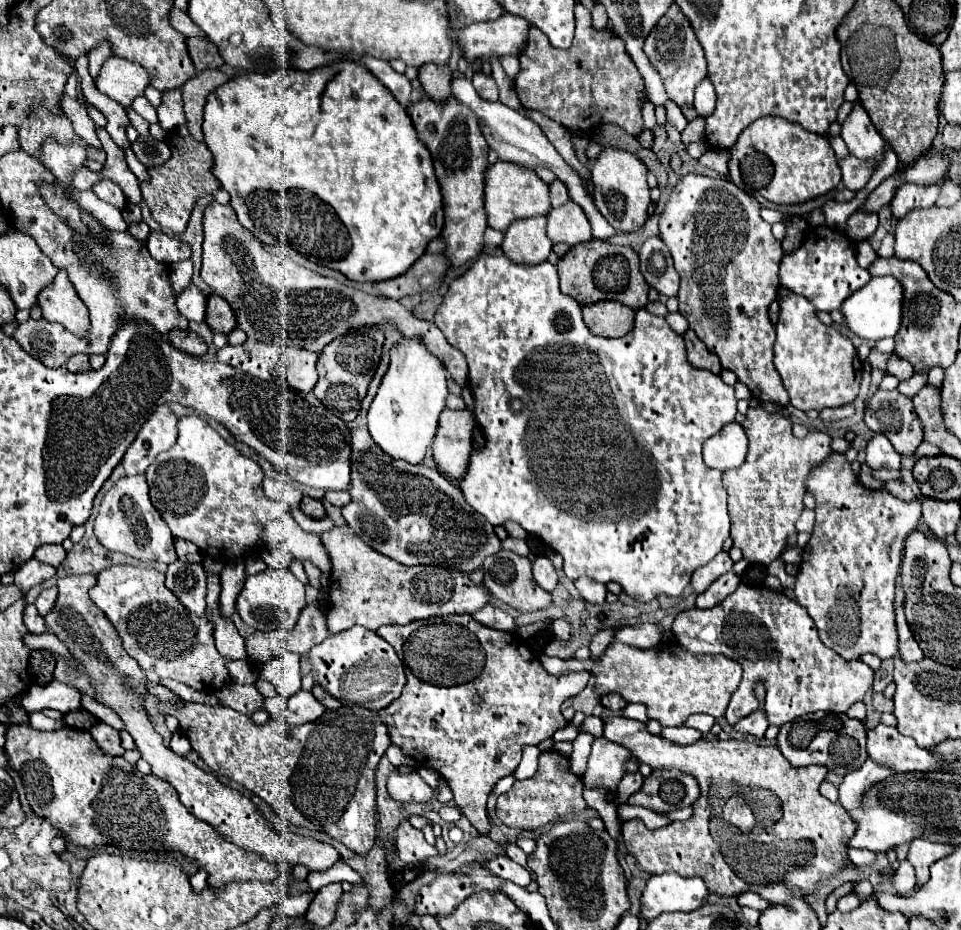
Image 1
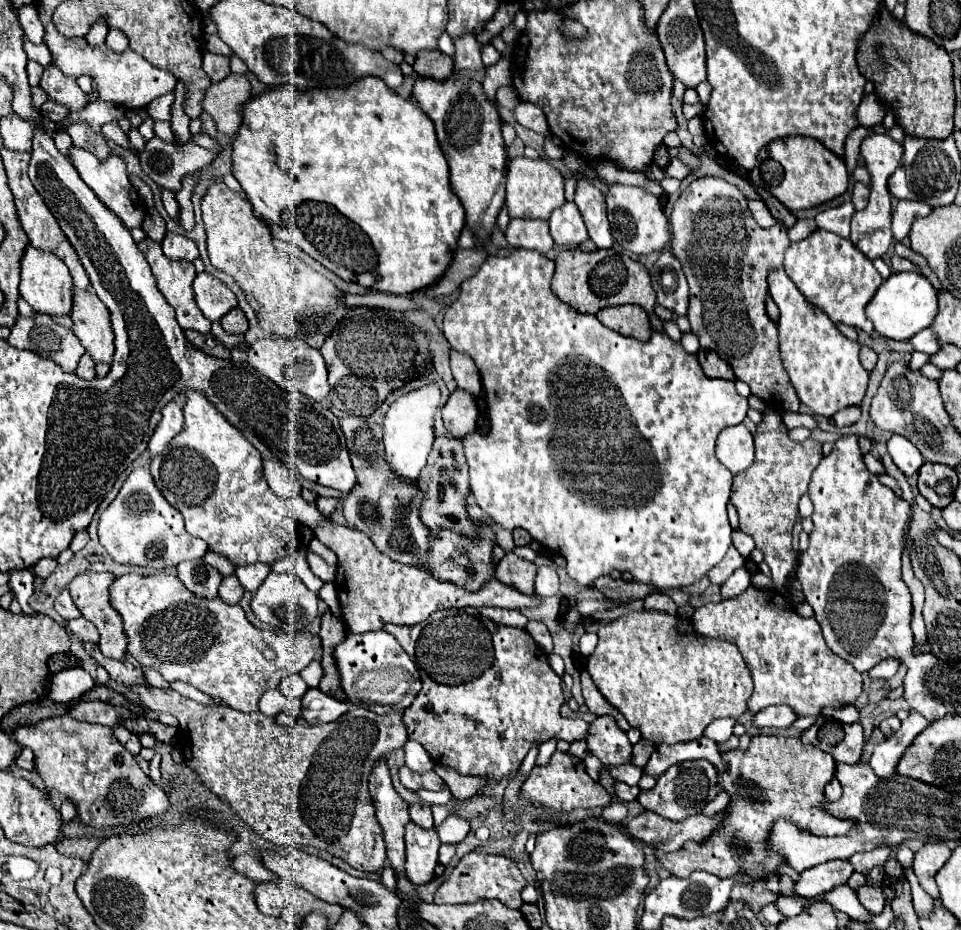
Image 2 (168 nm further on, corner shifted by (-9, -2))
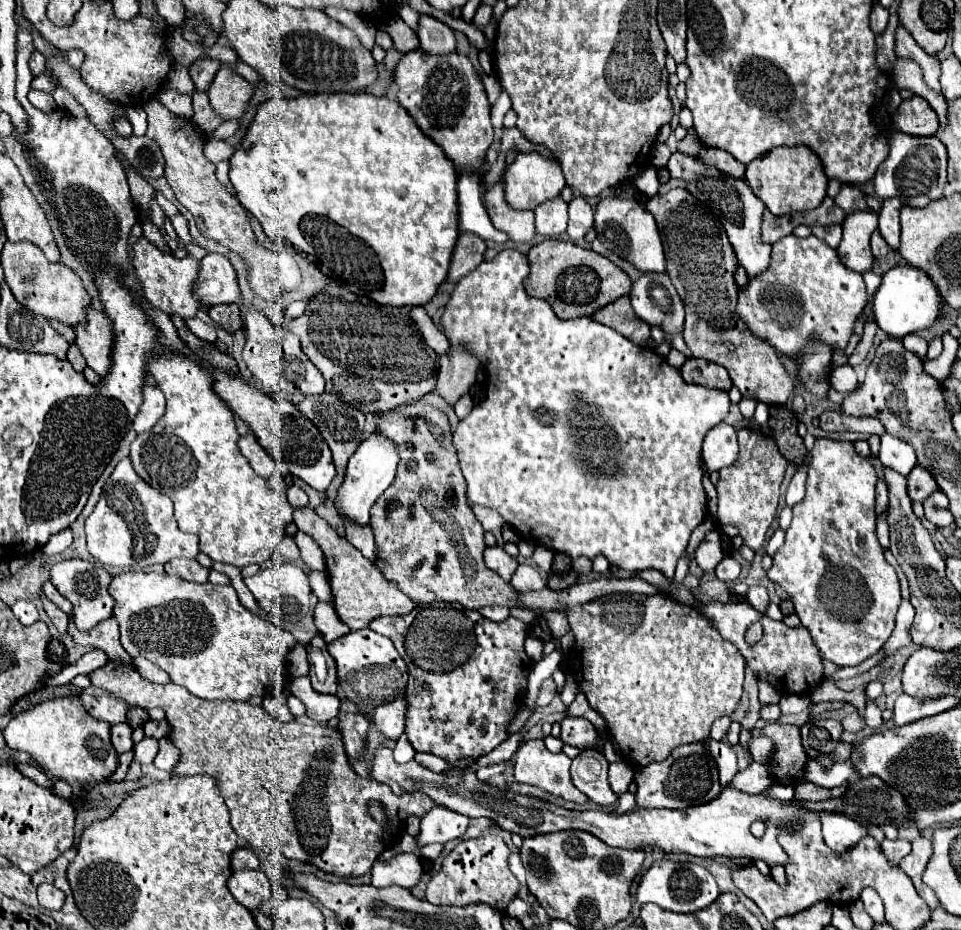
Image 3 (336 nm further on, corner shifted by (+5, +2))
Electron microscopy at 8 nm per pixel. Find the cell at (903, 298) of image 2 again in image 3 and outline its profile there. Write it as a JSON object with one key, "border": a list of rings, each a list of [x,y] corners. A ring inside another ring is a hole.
{"border":[[[910,265],[904,267],[892,267],[884,273],[880,287],[874,293],[872,299],[872,313],[876,325],[890,337],[902,339],[908,333],[920,331],[930,327],[938,315],[940,315],[940,297],[936,285],[930,281],[930,277]]]}

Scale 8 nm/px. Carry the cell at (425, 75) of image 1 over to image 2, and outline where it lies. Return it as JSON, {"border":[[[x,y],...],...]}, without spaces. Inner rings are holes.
{"border":[[[420,51],[414,61],[414,71],[418,75],[430,75],[436,79],[446,79],[452,73],[452,59],[440,51]]]}

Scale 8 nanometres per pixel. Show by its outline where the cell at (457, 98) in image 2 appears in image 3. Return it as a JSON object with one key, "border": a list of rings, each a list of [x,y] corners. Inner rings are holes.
{"border":[[[412,51],[406,53],[396,71],[394,71],[394,83],[398,87],[398,101],[408,113],[414,117],[418,127],[448,155],[448,159],[454,163],[454,167],[460,169],[472,169],[476,175],[486,165],[486,151],[492,143],[492,123],[490,123],[490,103],[484,91],[482,81],[478,79],[472,63],[468,57],[450,53],[450,55],[426,55],[424,51]]]}

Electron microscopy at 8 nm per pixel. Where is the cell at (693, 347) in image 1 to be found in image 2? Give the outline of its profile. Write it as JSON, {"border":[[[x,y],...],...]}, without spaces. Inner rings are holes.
{"border":[[[702,349],[702,351],[698,353],[698,363],[702,365],[702,371],[704,371],[706,377],[736,381],[732,367],[730,367],[724,359],[720,359],[714,351],[704,351],[704,349]]]}

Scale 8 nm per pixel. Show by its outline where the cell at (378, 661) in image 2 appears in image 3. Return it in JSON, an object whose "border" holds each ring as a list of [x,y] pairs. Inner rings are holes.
{"border":[[[372,629],[350,631],[348,635],[332,641],[328,651],[336,661],[336,673],[340,681],[338,693],[344,695],[346,701],[352,701],[360,711],[370,711],[382,703],[398,699],[398,695],[404,695],[408,681],[406,663],[388,637],[374,633]]]}

